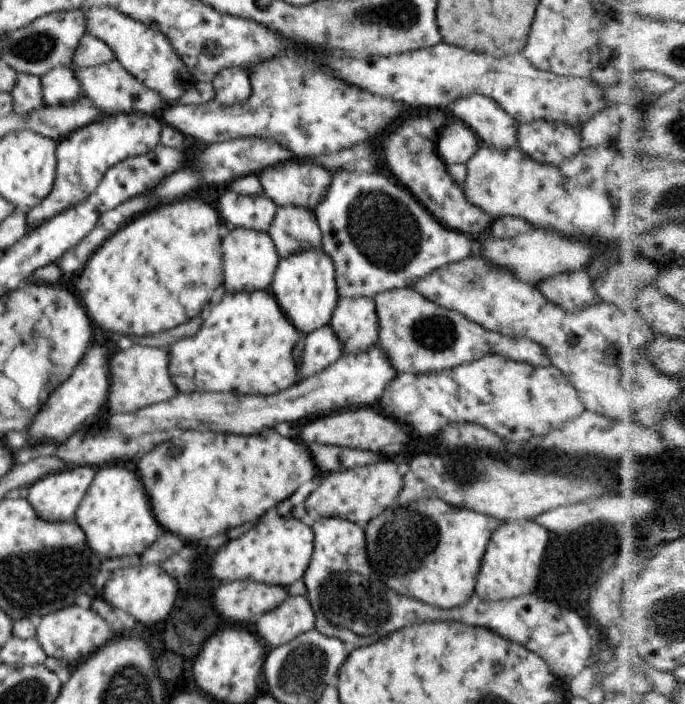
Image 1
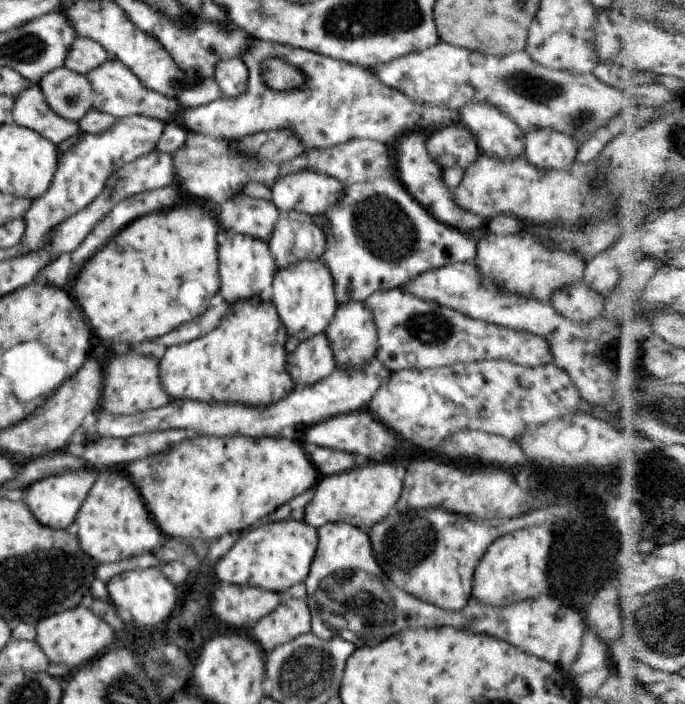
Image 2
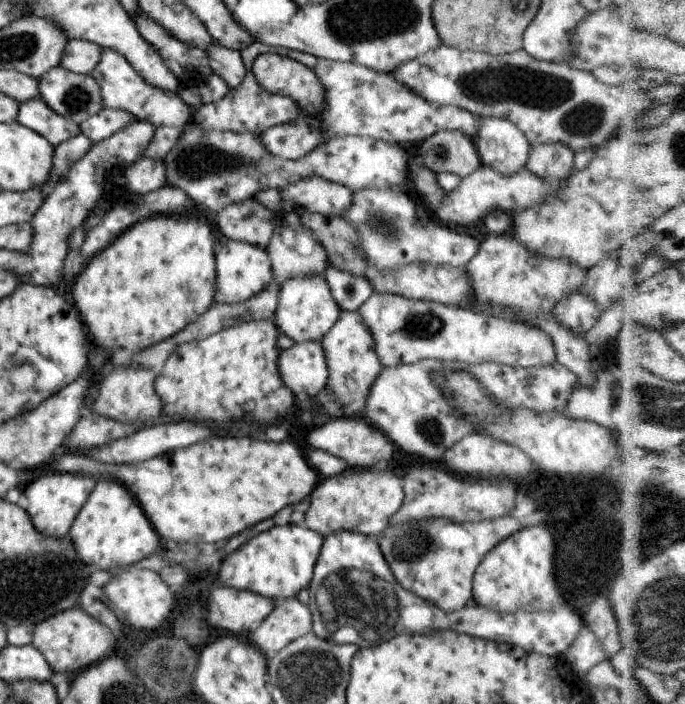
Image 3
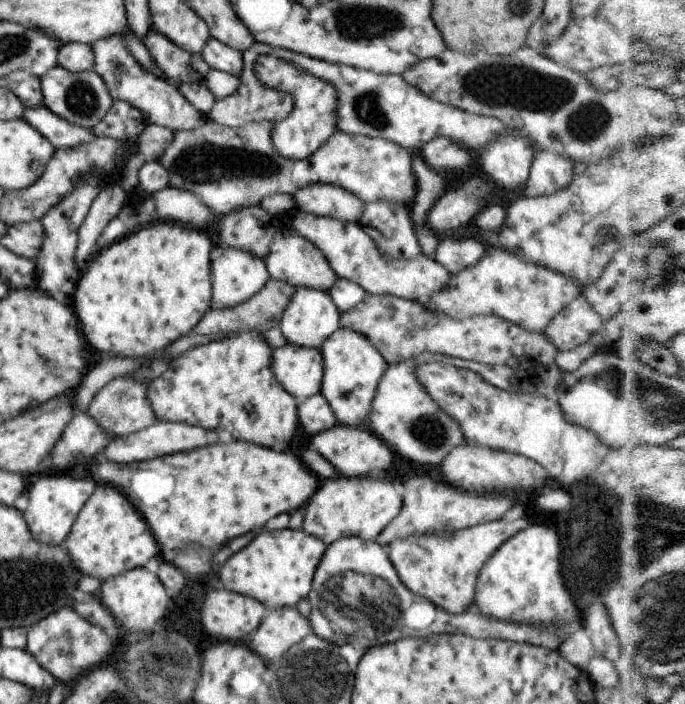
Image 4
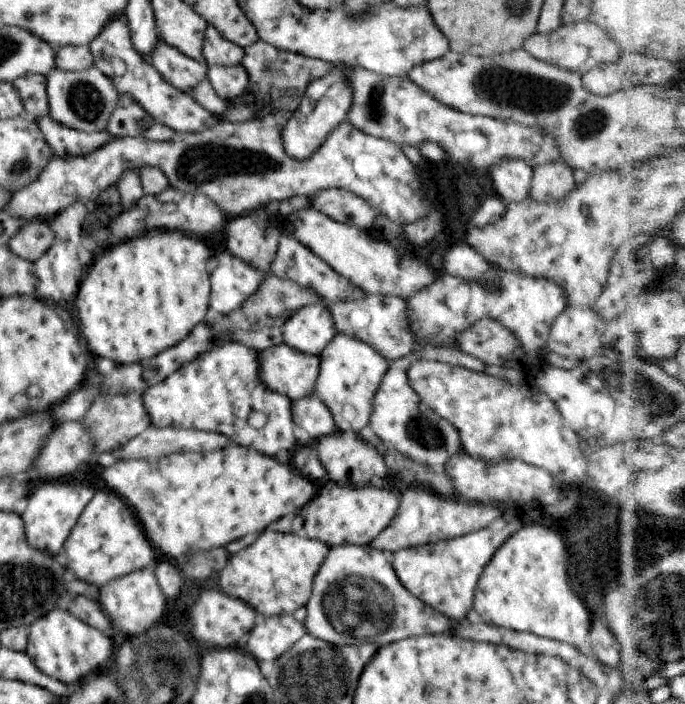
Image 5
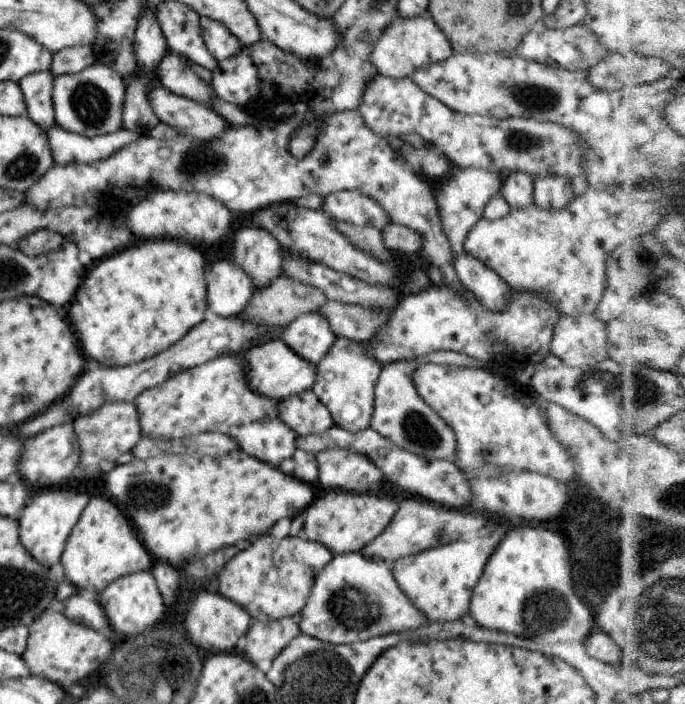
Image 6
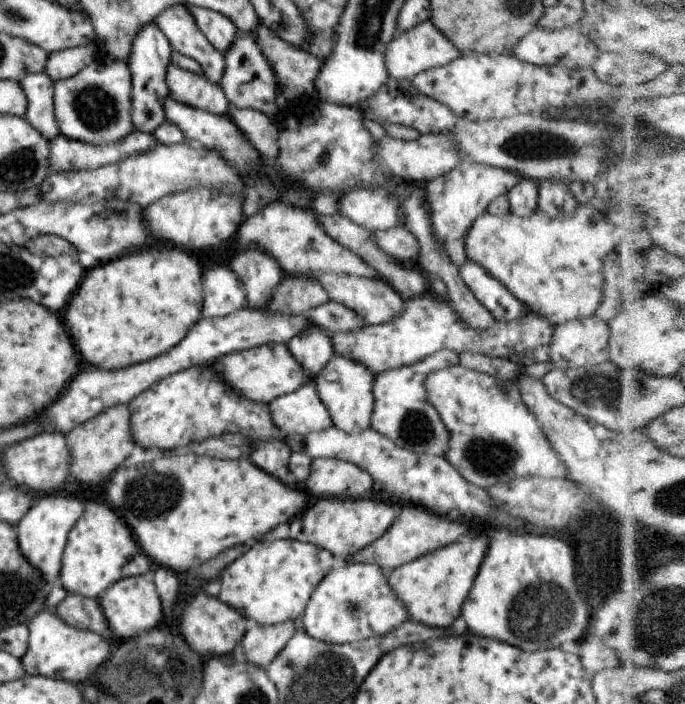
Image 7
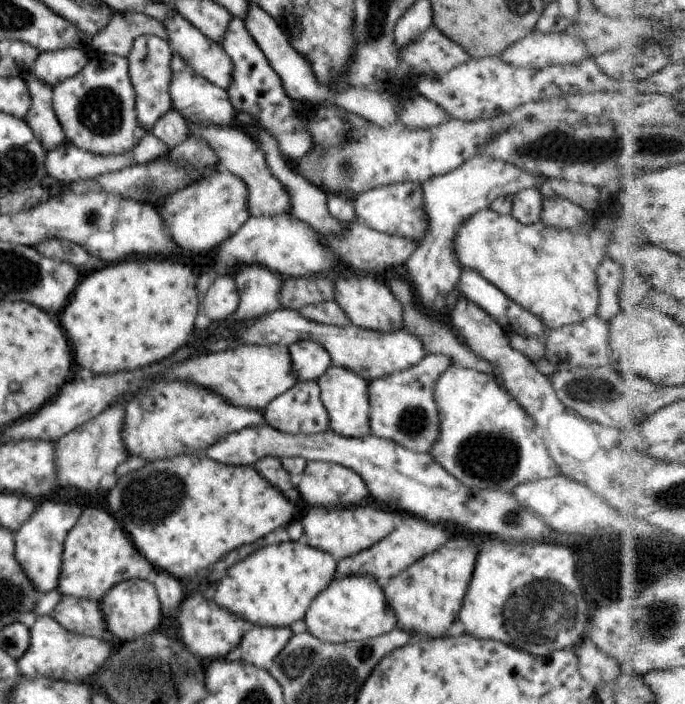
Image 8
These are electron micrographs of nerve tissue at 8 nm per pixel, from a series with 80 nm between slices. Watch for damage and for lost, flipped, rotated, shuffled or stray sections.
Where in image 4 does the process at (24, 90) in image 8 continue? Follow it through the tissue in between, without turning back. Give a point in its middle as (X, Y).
(0, 103)

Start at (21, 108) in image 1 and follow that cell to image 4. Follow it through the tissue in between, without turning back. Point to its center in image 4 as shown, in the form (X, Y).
(61, 135)

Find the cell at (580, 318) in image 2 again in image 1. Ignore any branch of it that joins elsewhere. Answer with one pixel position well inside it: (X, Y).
(572, 292)

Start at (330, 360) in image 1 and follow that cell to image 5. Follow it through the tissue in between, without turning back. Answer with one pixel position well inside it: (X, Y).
(291, 373)

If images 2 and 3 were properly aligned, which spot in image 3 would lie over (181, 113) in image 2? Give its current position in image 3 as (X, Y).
(181, 113)

